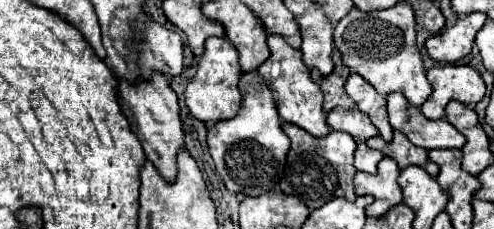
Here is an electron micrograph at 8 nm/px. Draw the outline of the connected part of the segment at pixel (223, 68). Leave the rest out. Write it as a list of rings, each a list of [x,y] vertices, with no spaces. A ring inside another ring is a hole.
[[[225,37],[207,39],[205,53],[199,59],[199,71],[185,91],[185,101],[191,115],[205,123],[231,119],[241,107],[241,93],[237,89],[239,75],[241,75],[241,67],[239,67],[239,53],[235,45]]]

